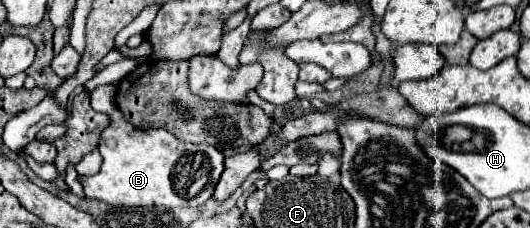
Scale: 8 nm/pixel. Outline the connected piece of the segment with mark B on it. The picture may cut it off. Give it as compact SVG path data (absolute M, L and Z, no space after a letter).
M98 86L90 92L92 108L110 116L108 128L100 136L98 150L104 158L102 168L94 176L80 176L80 184L88 198L110 202L116 206L200 206L204 204L224 170L224 156L210 144L192 144L174 134L158 130L140 130L124 120L115 103L114 86Z

